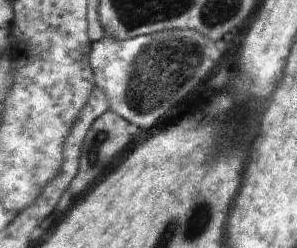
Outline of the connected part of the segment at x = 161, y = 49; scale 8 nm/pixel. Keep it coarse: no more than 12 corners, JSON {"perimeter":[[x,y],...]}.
{"perimeter":[[192,29],[94,42],[110,109],[140,129],[204,81],[216,43]]}

